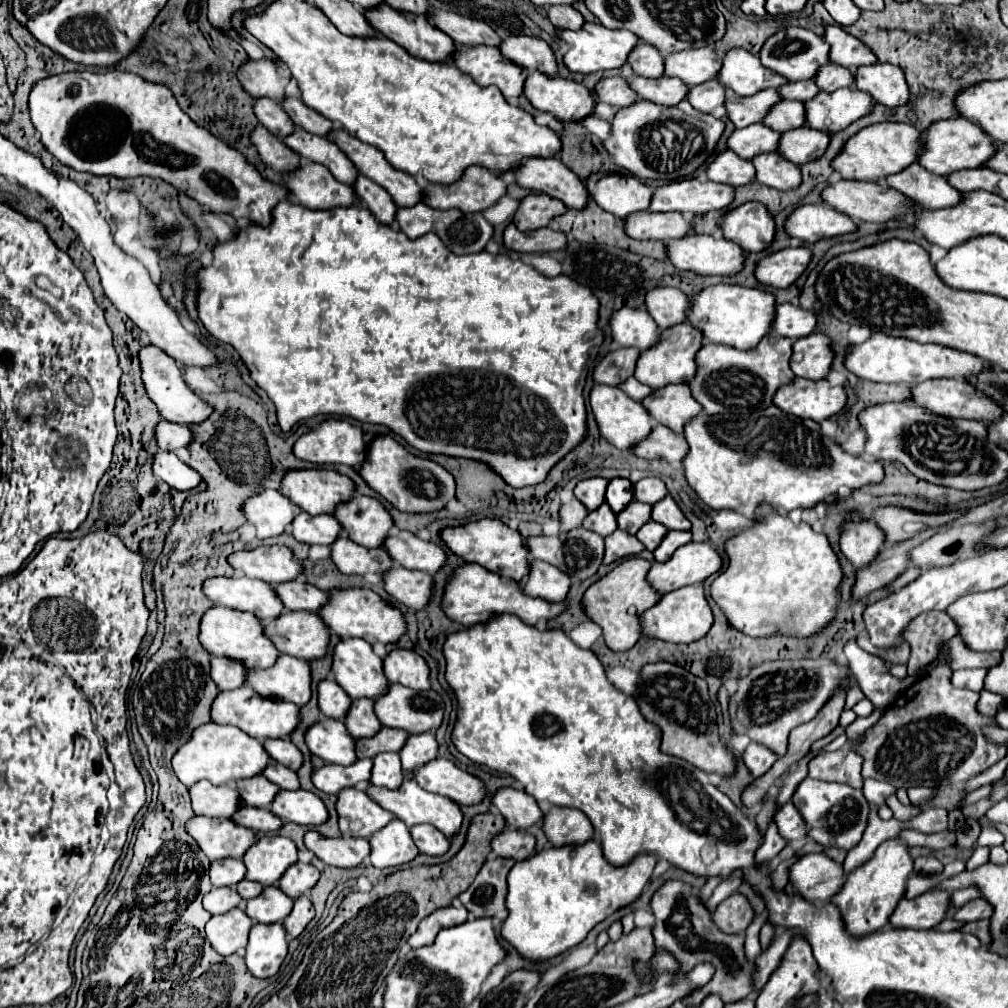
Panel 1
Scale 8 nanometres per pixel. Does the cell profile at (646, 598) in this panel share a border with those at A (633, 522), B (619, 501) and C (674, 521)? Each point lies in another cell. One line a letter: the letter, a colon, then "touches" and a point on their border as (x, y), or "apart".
A: apart
B: apart
C: apart

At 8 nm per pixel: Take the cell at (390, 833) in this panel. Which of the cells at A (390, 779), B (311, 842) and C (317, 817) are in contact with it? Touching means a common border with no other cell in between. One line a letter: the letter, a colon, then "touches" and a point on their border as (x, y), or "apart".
A: apart
B: touches (370, 849)
C: apart

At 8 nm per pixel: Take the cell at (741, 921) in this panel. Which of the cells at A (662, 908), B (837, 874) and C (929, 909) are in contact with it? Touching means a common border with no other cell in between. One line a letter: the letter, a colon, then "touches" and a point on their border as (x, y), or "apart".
A: touches (721, 930)
B: apart
C: apart

